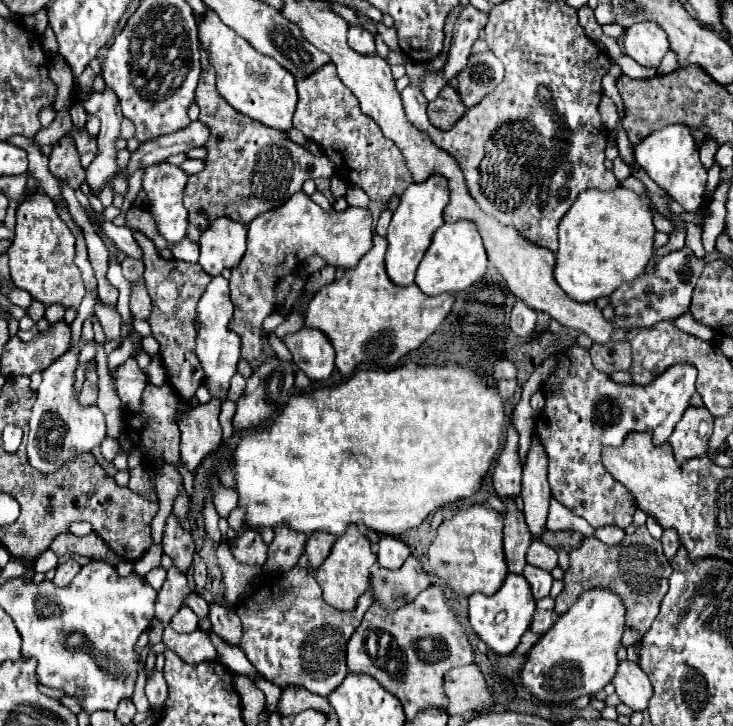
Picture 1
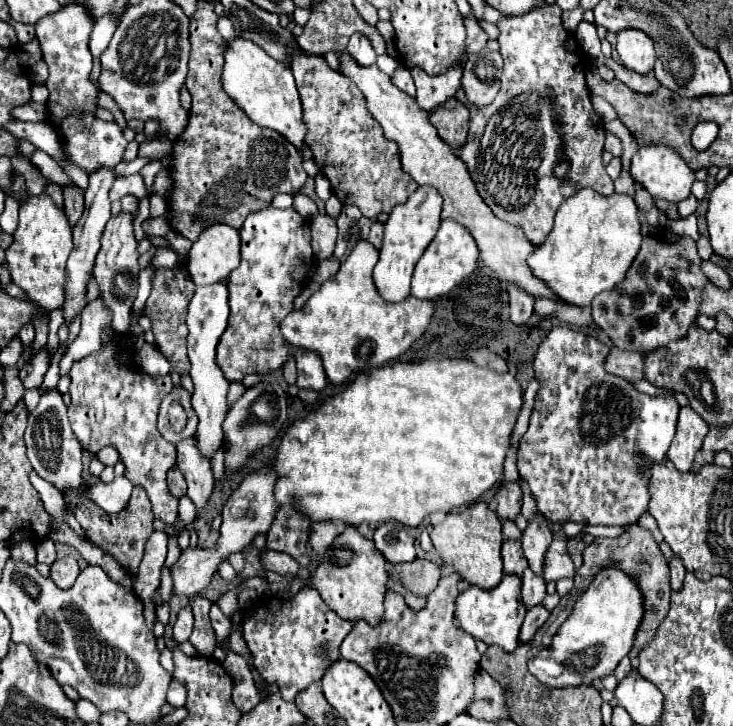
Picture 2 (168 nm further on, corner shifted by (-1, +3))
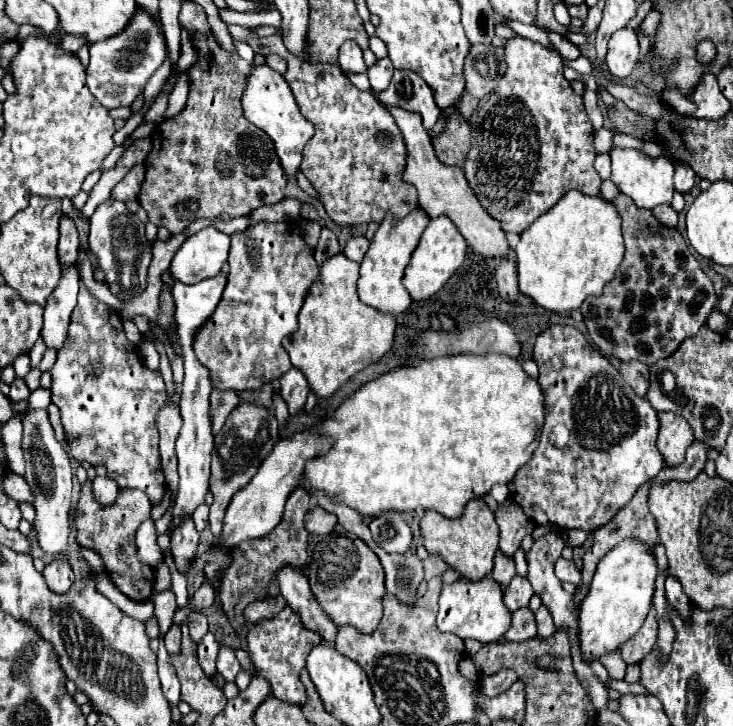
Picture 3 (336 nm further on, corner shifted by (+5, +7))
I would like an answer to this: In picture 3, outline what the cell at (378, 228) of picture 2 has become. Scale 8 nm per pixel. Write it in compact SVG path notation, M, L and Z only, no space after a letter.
M351 237L351 239L347 241L343 253L345 253L349 259L361 263L363 257L365 257L365 253L367 253L367 249L369 249L369 239L367 239L367 237Z

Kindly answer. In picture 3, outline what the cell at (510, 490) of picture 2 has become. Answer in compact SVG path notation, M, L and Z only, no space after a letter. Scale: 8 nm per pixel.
M503 503L495 511L495 521L501 529L499 549L505 555L513 555L521 545L521 539L535 529L535 523L525 517L523 509L517 503Z

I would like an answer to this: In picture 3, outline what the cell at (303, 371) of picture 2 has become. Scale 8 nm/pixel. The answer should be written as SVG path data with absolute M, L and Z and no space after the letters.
M291 367L279 379L279 383L281 383L281 395L289 405L289 413L297 413L305 405L305 399L307 399L309 391L311 391L307 379L303 377L303 373L297 367Z

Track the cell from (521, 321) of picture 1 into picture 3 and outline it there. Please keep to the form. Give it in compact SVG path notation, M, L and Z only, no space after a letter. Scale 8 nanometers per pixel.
M515 253L509 257L503 257L497 271L495 271L499 295L503 297L505 303L513 305L519 297L519 285L517 285L517 263L515 263Z

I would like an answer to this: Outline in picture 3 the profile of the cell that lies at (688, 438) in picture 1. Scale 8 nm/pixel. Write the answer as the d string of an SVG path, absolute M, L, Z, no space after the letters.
M661 413L661 433L657 447L667 465L681 465L687 447L695 441L691 425L677 413Z

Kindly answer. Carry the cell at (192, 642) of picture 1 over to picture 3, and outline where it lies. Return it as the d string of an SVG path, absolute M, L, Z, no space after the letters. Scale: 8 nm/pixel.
M191 611L189 619L187 619L187 625L189 625L189 631L191 631L191 639L195 643L199 643L203 639L203 635L209 631L207 617L201 611Z

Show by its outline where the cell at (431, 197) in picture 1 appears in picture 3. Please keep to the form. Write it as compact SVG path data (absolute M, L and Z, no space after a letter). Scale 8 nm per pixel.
M417 205L413 209L413 213L409 213L407 217L401 217L401 219L393 217L393 213L387 213L387 217L381 221L375 237L371 239L371 247L365 253L365 259L361 261L361 275L357 281L357 291L365 305L371 305L371 307L391 313L391 315L397 315L411 305L411 295L403 287L401 279L403 279L403 271L409 263L409 257L415 251L415 247L419 245L419 239L421 239L425 227L429 225L429 221L431 219L421 205Z

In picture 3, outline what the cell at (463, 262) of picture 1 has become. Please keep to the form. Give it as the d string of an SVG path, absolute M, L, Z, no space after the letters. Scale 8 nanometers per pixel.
M447 215L431 219L431 225L423 231L421 241L411 255L411 261L403 277L403 285L413 297L413 301L423 301L435 295L447 283L447 279L463 265L465 253L467 253L467 241L459 233L459 229L453 225L453 221L449 221Z

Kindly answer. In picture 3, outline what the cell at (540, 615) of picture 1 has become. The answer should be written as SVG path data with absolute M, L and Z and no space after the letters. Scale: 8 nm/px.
M525 607L513 613L513 623L509 631L505 633L505 639L509 641L525 641L537 635L537 623L535 623L535 613Z

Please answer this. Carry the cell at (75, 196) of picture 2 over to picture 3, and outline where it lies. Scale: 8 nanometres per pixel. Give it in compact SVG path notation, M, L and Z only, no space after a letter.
M67 215L61 217L59 221L59 261L61 265L71 265L77 261L77 249L79 249L79 231L73 223L73 219L69 219Z

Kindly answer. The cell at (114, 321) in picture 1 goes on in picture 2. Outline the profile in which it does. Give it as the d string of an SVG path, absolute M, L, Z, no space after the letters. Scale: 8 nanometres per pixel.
M121 211L117 217L111 217L111 221L107 221L103 237L101 237L101 249L97 253L97 261L95 261L95 269L93 269L93 275L99 281L101 299L109 307L113 305L111 307L111 327L117 334L123 334L129 329L131 306L133 299L137 297L137 273L139 273L137 245L139 245L139 241L133 235L131 219L133 219L131 213Z

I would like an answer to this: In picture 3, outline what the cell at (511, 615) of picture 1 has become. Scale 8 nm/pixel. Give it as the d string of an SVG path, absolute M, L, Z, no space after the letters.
M485 577L477 583L459 579L451 585L443 585L439 597L439 613L437 613L437 627L441 631L453 633L461 639L495 643L497 639L503 639L509 625L511 625L511 611L503 603L503 587L493 577Z

